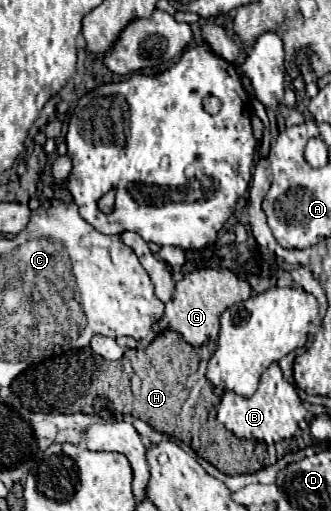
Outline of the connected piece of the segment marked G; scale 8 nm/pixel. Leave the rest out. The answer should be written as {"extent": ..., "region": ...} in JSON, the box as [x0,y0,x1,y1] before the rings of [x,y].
{"extent":[158,269,250,345],"region":[[[196,269],[176,283],[172,299],[166,303],[164,317],[158,321],[158,331],[172,329],[180,333],[190,345],[202,345],[218,335],[220,315],[224,309],[250,297],[250,285],[238,279],[228,269]]]}

